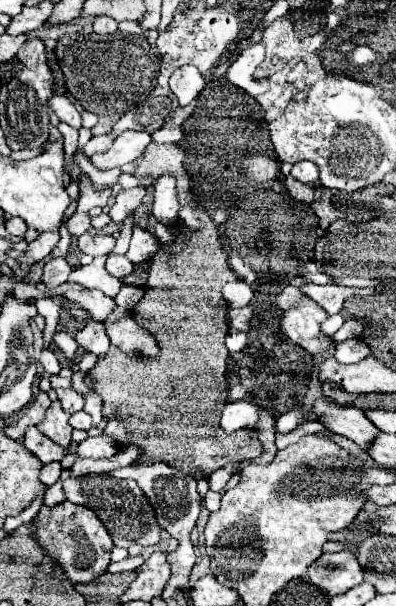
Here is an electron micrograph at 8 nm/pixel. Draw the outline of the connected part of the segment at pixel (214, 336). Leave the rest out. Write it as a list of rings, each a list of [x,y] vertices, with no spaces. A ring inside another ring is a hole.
[[[152,141],[134,173],[140,179],[146,175],[158,179],[164,173],[172,173],[176,177],[180,205],[192,207],[204,221],[204,229],[200,231],[190,231],[176,223],[174,243],[160,245],[158,253],[148,263],[148,283],[144,287],[144,297],[134,309],[134,317],[158,339],[162,355],[158,355],[160,359],[126,359],[126,355],[112,347],[106,357],[98,359],[90,373],[96,379],[94,391],[104,399],[104,419],[118,419],[128,431],[128,443],[120,445],[120,449],[128,445],[140,449],[136,465],[166,463],[192,477],[198,473],[208,479],[210,473],[220,467],[248,457],[260,457],[262,443],[254,429],[226,435],[226,431],[218,427],[220,411],[228,397],[224,375],[228,359],[228,349],[224,345],[228,333],[228,305],[222,297],[222,287],[234,281],[234,273],[228,271],[228,253],[220,243],[214,221],[196,205],[190,193],[190,177],[182,161],[184,151],[178,145]]]

